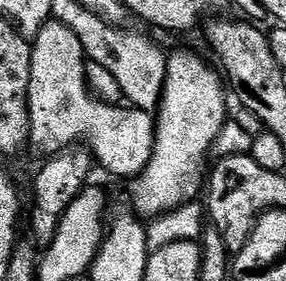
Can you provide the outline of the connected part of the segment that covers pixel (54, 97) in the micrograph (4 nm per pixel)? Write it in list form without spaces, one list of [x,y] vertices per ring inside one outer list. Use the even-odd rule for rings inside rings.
[[[49,20],[33,35],[32,45],[32,80],[30,81],[30,141],[29,145],[39,146],[46,156],[61,153],[64,148],[85,144],[92,148],[93,161],[106,170],[111,170],[118,178],[133,180],[150,163],[150,152],[156,118],[149,110],[135,110],[125,105],[110,105],[95,96],[86,82],[86,52],[81,46],[76,32],[64,23]]]

